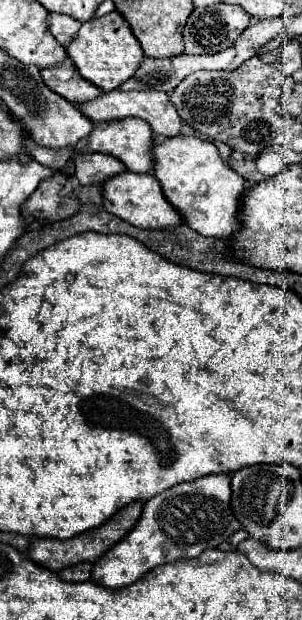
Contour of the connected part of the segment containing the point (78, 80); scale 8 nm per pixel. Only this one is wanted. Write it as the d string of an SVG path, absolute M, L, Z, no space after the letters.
M69 57L63 63L57 63L49 69L41 69L41 79L49 89L53 89L71 103L85 103L101 95L101 89L97 89L93 83L85 81L77 73Z

